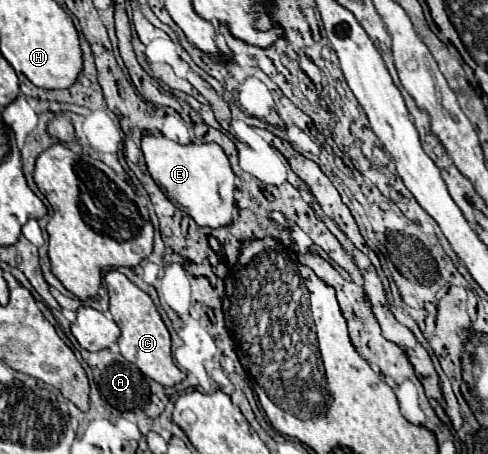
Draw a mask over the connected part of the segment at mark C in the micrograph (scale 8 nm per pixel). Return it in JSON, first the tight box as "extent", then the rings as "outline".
{"extent":[104,270,186,386],"outline":[[[110,270],[104,276],[106,286],[108,286],[108,294],[110,294],[110,314],[114,318],[114,322],[118,324],[118,328],[122,330],[120,338],[118,338],[118,346],[120,346],[120,354],[136,364],[140,368],[142,374],[150,376],[152,380],[156,380],[162,386],[174,386],[176,382],[184,380],[186,374],[180,372],[172,360],[172,352],[170,352],[170,332],[164,326],[152,298],[142,292],[136,284],[132,284],[124,274]]]}

